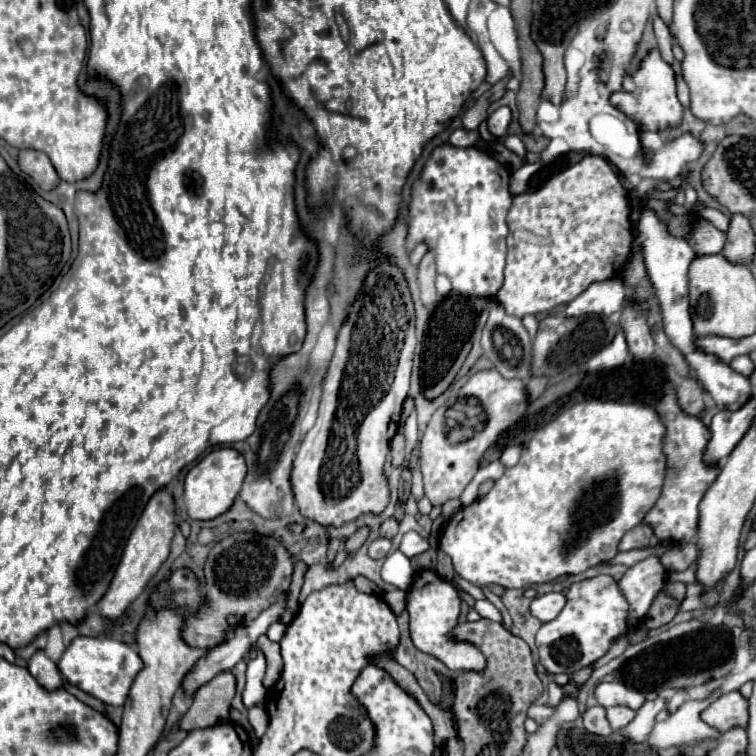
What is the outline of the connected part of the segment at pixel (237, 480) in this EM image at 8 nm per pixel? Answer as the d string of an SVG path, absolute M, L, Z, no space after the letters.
M224 446L206 454L194 468L190 468L184 480L184 504L188 516L192 520L212 520L224 514L232 506L234 498L238 496L244 476L246 476L244 456L240 456L240 452L236 452L234 448Z

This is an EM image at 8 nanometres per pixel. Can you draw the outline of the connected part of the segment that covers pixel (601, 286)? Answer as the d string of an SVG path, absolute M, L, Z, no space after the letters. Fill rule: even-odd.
M610 278L602 282L590 284L576 300L566 306L568 316L582 316L582 314L614 314L624 306L626 288L620 278Z

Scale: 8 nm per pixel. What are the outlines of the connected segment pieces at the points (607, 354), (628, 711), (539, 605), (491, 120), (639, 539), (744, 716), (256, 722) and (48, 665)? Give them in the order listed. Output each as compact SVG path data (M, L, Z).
M618 332L614 336L614 340L602 348L586 366L588 372L600 372L600 370L612 370L618 368L620 364L624 364L628 358L628 346L624 342L624 334Z
M612 706L606 710L608 722L612 724L612 730L620 730L624 724L628 724L634 718L634 710L628 706Z
M550 592L550 594L542 594L542 596L536 596L530 604L530 612L532 616L536 616L540 622L550 622L554 620L560 610L564 608L566 604L566 598L564 594L560 592Z
M500 106L496 112L488 116L488 130L496 140L502 140L508 134L508 126L512 122L512 112L508 106Z
M638 524L636 528L632 528L630 532L624 534L624 538L620 540L620 552L626 552L626 550L632 550L632 548L642 548L642 546L648 546L650 542L654 542L654 536L652 536L652 528L648 528L646 524Z
M730 692L720 696L708 710L702 712L704 722L716 726L718 730L726 732L734 726L748 724L748 702L742 698L740 692Z
M256 706L248 712L248 722L250 726L254 728L256 732L256 738L260 738L264 732L266 732L266 726L268 726L268 714L264 712L264 706Z
M36 652L30 660L28 660L28 672L36 678L36 682L48 690L48 692L54 692L54 690L60 690L64 688L64 680L62 676L58 674L58 668L56 664L44 654L44 652Z

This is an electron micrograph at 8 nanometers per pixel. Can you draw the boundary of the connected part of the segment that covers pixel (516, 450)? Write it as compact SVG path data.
M508 446L502 456L500 456L500 462L510 468L510 466L516 466L518 464L518 458L520 458L520 452L522 452L522 446Z

